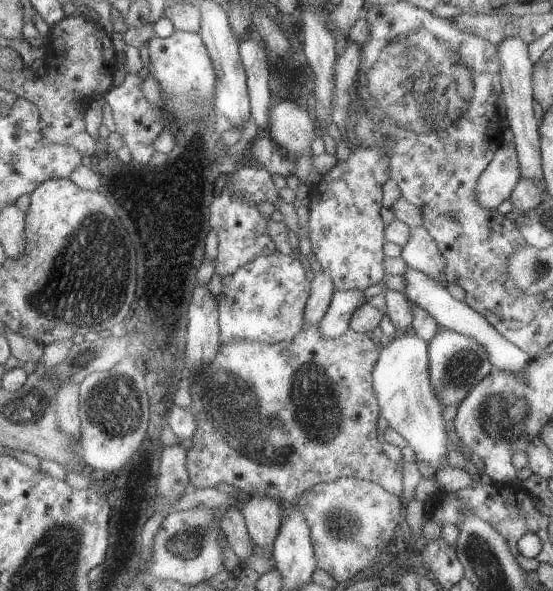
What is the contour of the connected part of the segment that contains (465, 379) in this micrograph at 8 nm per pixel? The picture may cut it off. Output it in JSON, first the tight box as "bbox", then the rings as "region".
{"bbox":[427,330,492,407],"region":[[[442,330],[433,335],[427,342],[428,359],[430,360],[430,382],[440,407],[453,405],[458,407],[470,389],[480,383],[490,373],[492,366],[486,351],[470,337],[455,331]]]}

